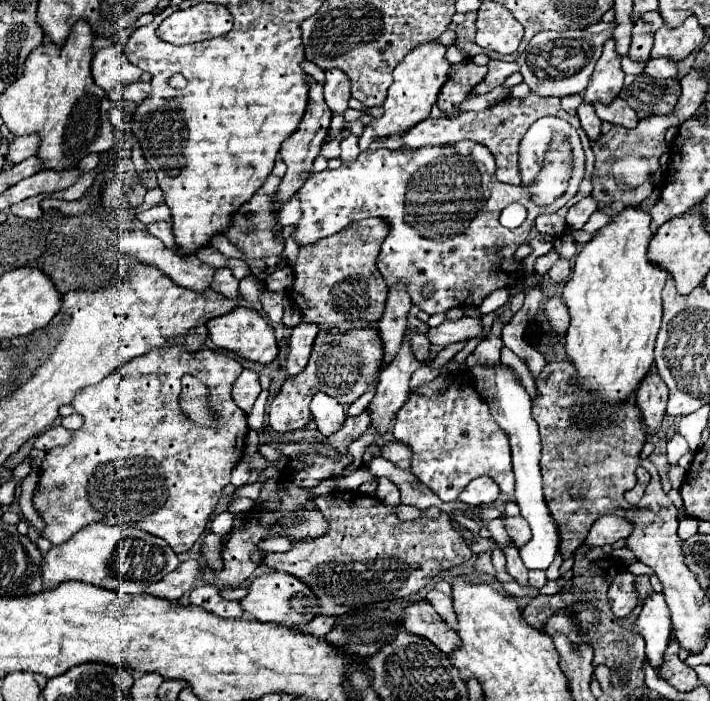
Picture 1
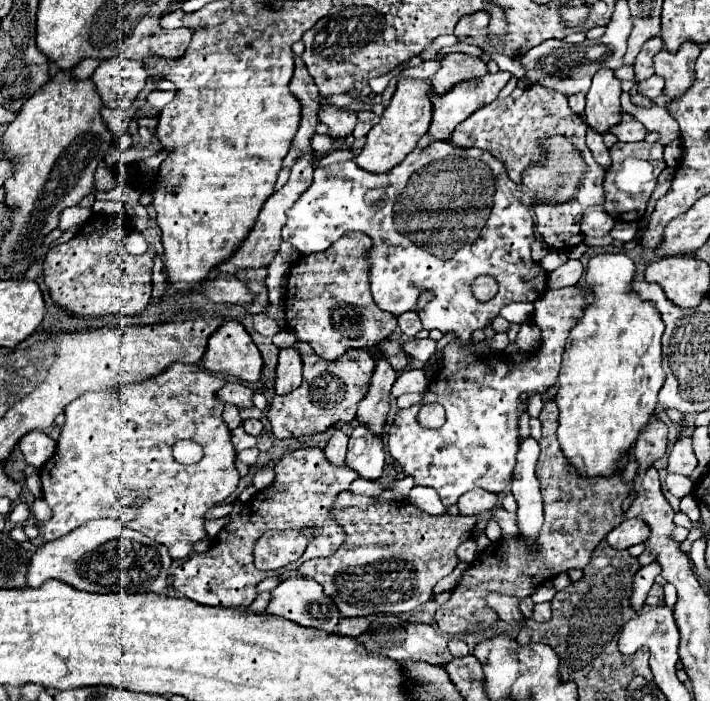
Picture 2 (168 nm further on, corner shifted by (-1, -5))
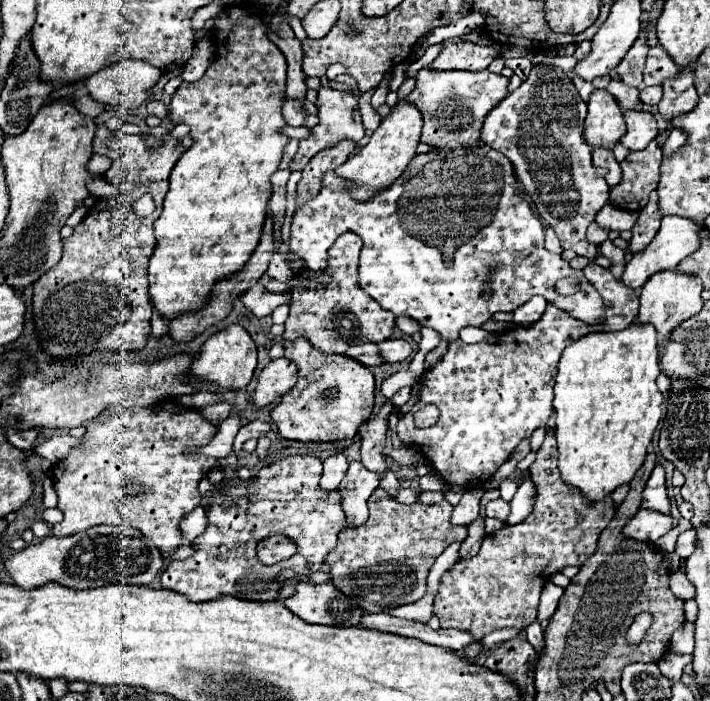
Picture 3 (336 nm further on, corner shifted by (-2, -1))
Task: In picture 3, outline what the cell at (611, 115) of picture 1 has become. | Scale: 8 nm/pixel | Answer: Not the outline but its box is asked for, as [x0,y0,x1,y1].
[620,110,658,150]

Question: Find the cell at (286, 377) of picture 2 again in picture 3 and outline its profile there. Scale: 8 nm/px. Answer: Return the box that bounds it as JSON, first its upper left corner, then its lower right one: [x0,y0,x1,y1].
[254,356,298,406]

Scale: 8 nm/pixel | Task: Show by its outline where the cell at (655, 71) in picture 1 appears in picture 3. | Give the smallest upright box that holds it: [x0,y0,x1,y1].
[640,86,662,104]

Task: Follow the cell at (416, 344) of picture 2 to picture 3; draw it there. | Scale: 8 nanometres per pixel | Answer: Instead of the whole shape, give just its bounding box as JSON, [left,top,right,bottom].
[378,338,412,362]

